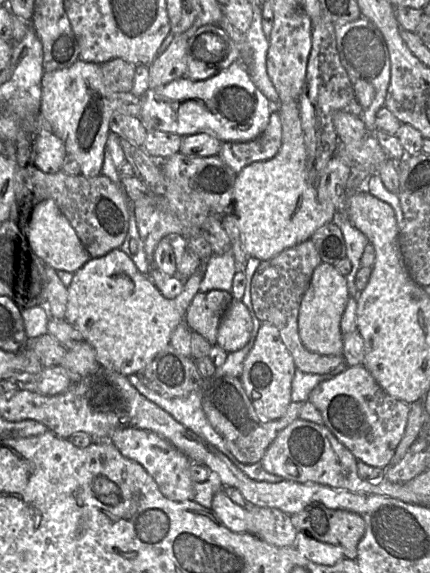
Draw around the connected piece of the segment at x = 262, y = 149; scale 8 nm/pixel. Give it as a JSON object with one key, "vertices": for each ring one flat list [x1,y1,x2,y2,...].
{"vertices":[[273,109,266,129,249,142,222,142,218,156,236,173,253,162,273,158,282,141,282,125,277,109]]}

